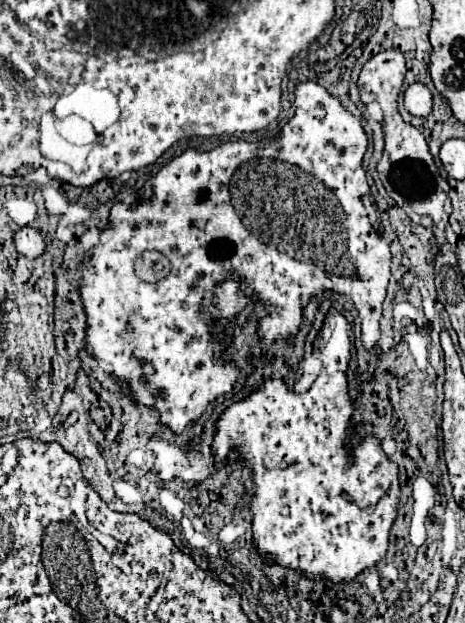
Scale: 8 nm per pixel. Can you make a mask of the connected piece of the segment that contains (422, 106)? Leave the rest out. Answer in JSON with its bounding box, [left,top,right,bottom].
[405,82,431,118]

